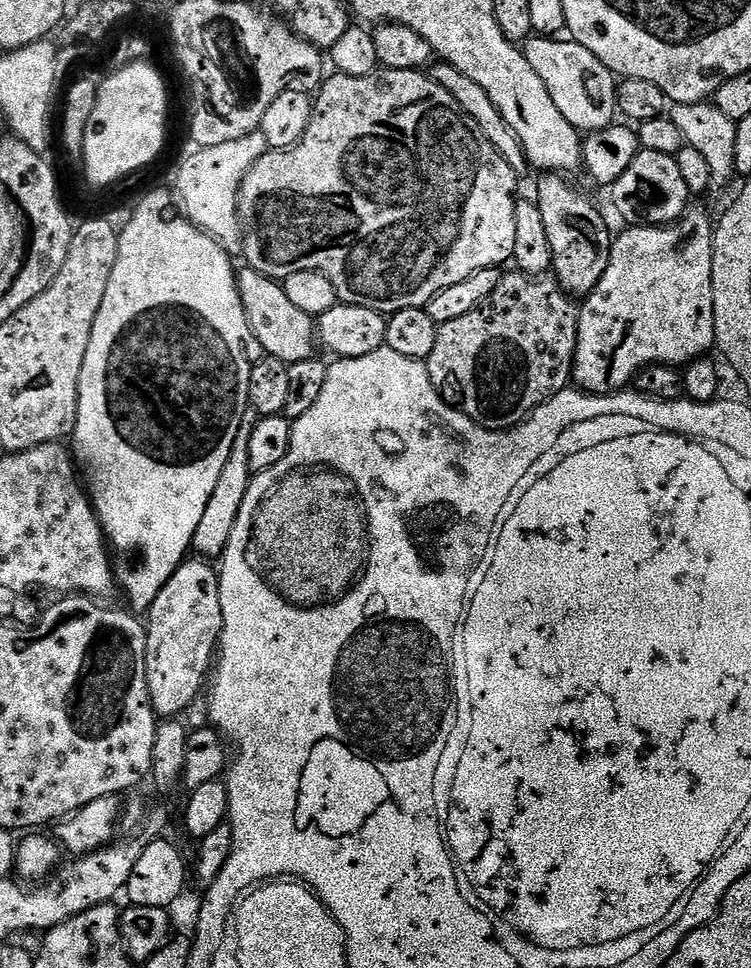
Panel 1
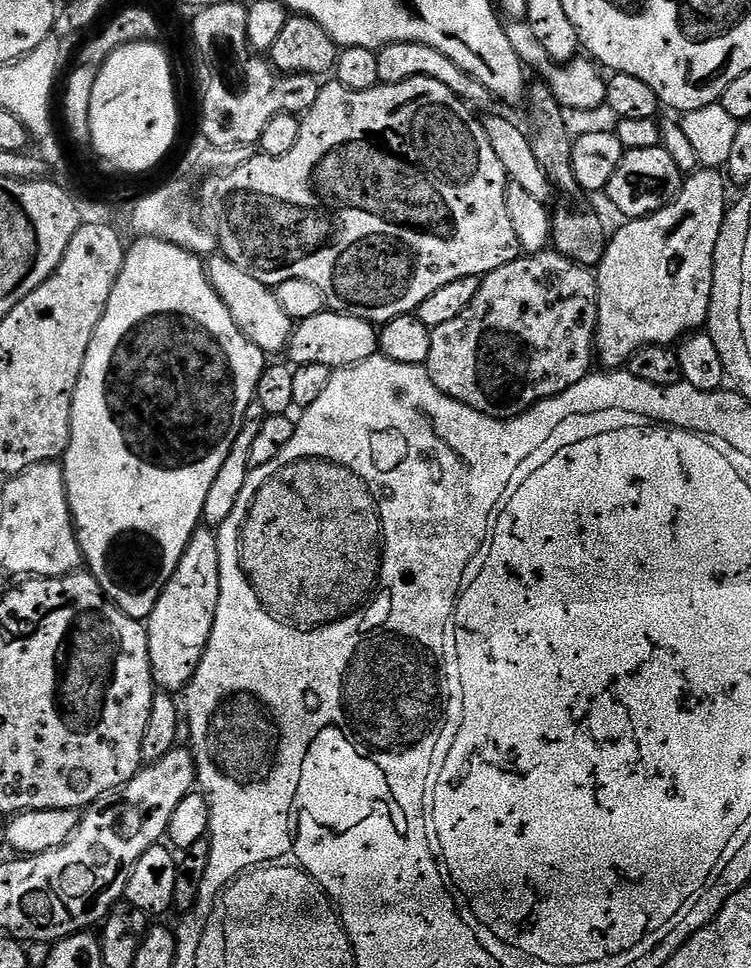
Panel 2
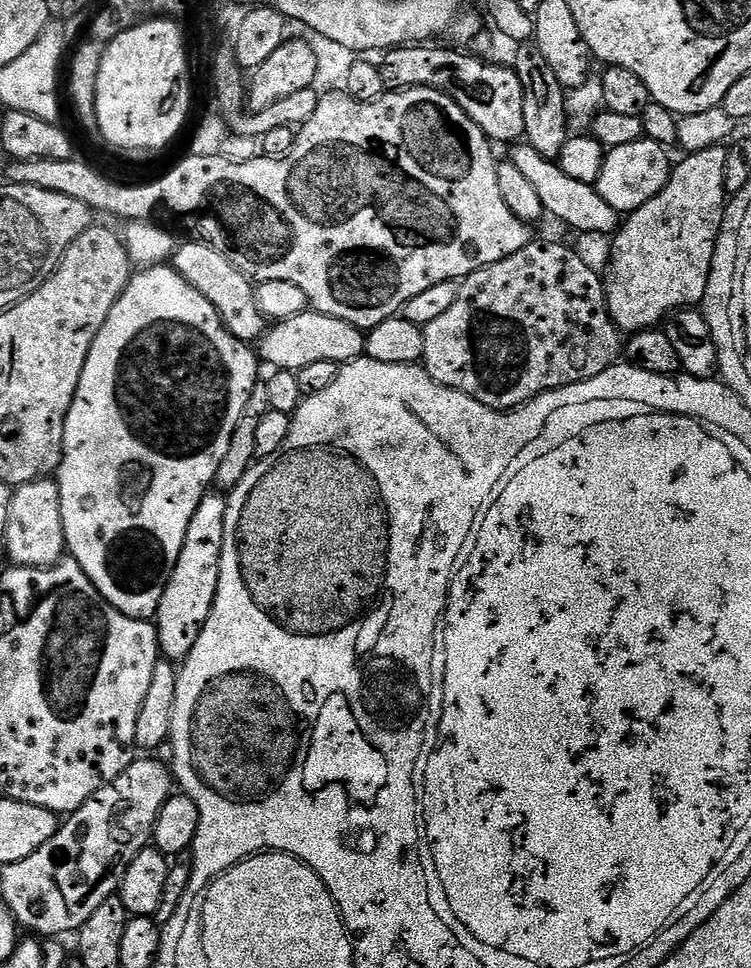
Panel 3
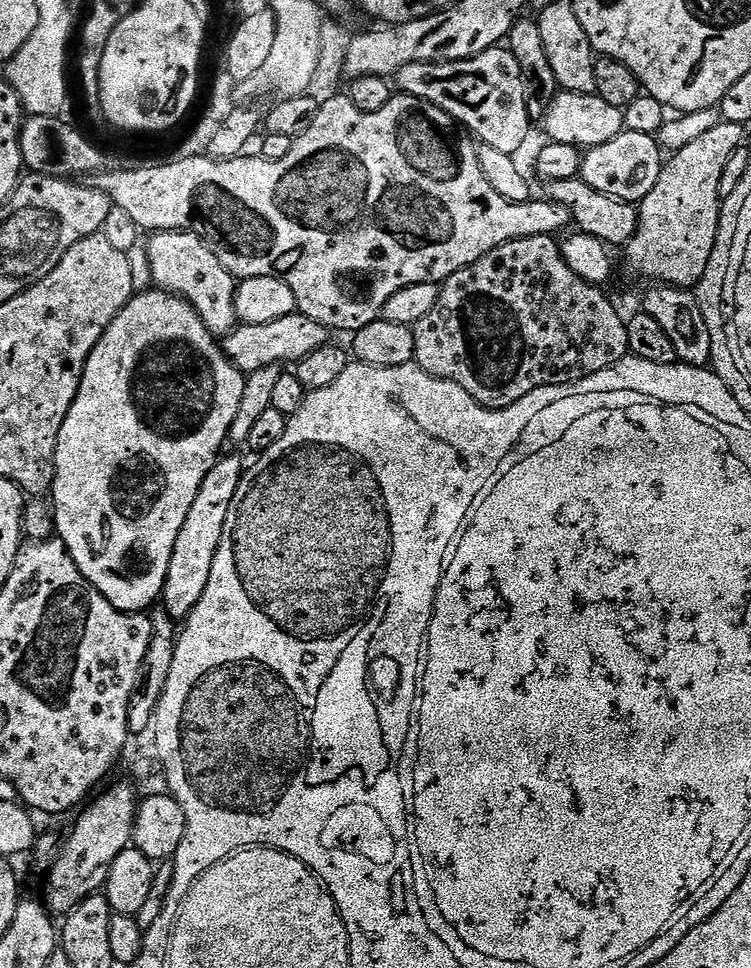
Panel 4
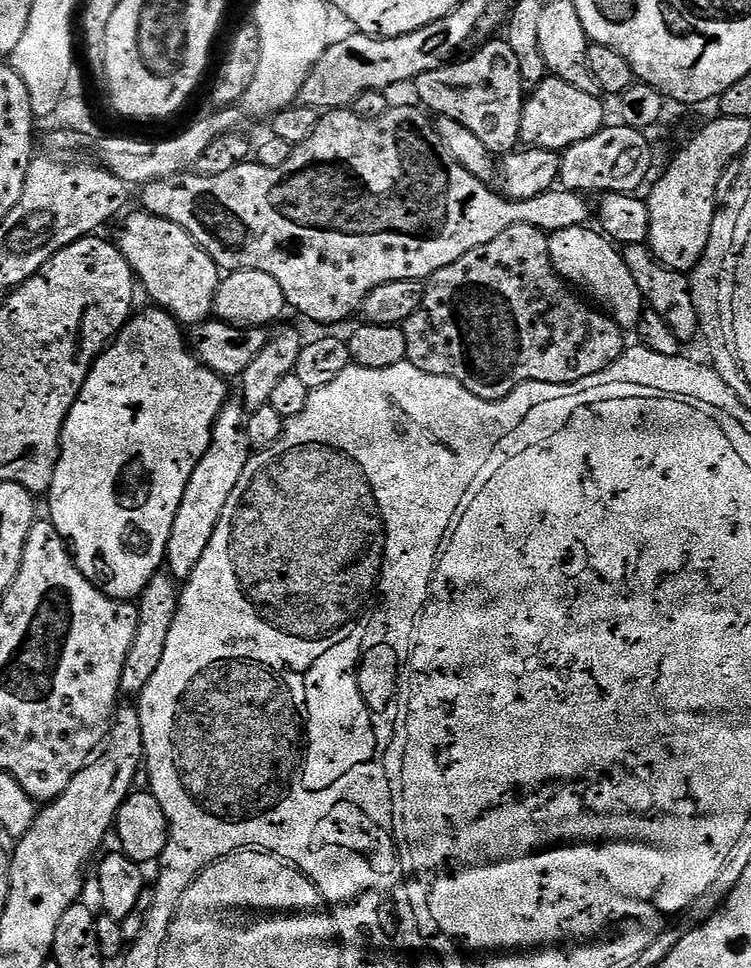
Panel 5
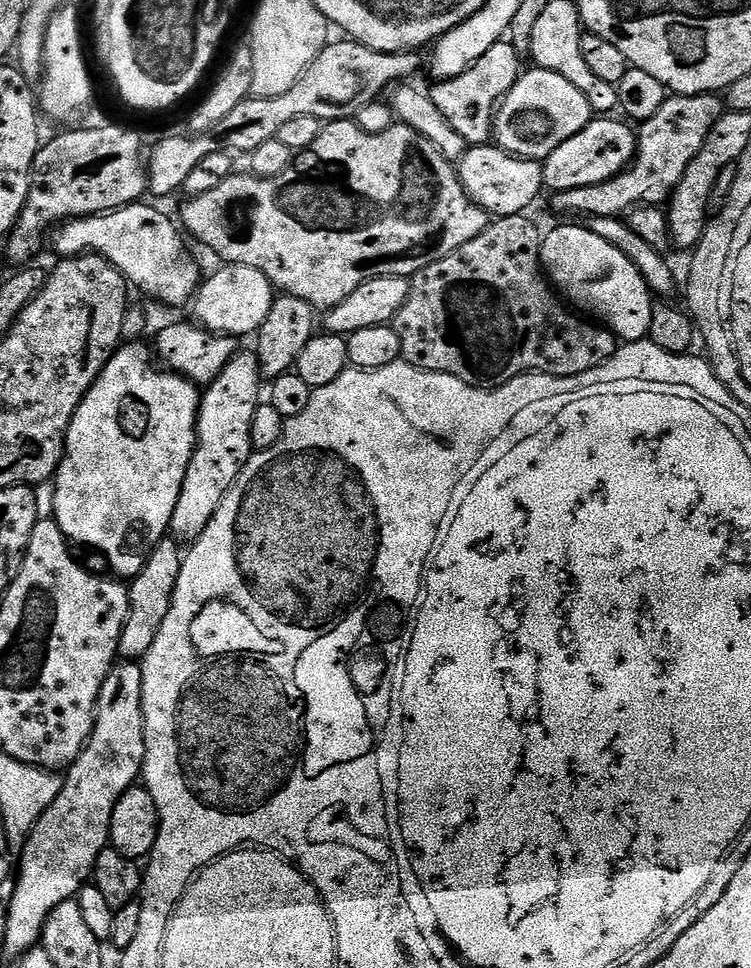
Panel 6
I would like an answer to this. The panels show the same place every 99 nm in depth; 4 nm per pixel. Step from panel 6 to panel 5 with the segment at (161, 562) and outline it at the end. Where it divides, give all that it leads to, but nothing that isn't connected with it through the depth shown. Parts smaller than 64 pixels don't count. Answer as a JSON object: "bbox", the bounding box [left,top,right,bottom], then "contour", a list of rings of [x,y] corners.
{"bbox":[120,571,181,697],"contour":[[[167,571],[157,572],[146,586],[146,590],[138,598],[138,630],[126,658],[124,677],[120,683],[120,691],[125,697],[139,697],[141,690],[154,678],[154,670],[158,670],[158,662],[162,662],[162,654],[166,651],[166,638],[170,638],[170,628],[174,626],[176,611],[180,605],[181,589],[175,576]]]}

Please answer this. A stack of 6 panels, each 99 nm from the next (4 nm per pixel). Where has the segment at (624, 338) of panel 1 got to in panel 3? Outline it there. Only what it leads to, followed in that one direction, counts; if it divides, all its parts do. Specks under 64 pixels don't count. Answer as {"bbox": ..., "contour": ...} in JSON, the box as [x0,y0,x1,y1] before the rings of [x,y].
{"bbox":[602,146,728,333],"contour":[[[721,146],[685,155],[685,160],[673,167],[672,178],[665,188],[657,196],[650,198],[646,206],[627,213],[626,219],[615,233],[611,241],[612,261],[608,264],[608,273],[605,271],[602,279],[608,309],[621,333],[645,332],[667,320],[672,313],[699,305],[703,301],[712,269],[716,239],[724,221],[724,171],[728,151],[727,147]]]}

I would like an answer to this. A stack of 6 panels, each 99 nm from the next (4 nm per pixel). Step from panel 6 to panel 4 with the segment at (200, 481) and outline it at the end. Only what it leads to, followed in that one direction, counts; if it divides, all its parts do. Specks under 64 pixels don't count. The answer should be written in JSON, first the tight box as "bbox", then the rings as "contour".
{"bbox":[162,455,245,618],"contour":[[[221,455],[210,474],[206,474],[198,490],[198,498],[194,498],[194,506],[190,506],[186,522],[182,522],[182,530],[178,530],[178,542],[174,542],[174,554],[170,554],[170,570],[166,570],[162,597],[163,611],[169,612],[174,618],[187,617],[192,608],[198,606],[198,598],[202,598],[206,582],[210,582],[210,566],[214,566],[214,554],[222,542],[226,514],[230,510],[230,502],[234,502],[234,494],[244,470],[245,465],[240,464],[238,457]]]}

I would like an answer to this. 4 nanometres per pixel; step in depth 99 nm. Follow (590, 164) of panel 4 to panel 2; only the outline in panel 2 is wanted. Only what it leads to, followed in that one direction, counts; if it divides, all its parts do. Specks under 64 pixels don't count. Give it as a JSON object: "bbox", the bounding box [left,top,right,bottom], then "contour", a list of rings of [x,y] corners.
{"bbox":[606,146,682,220],"contour":[[[661,146],[646,150],[627,150],[624,153],[618,170],[614,170],[614,178],[610,178],[606,189],[606,197],[628,220],[641,220],[644,216],[652,216],[675,200],[682,187],[681,172],[674,164],[674,158]]]}

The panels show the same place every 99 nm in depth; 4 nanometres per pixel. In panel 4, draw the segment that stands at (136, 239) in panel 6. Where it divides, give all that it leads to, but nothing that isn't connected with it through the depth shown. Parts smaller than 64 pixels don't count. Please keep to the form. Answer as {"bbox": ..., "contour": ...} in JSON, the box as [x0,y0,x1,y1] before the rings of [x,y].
{"bbox":[148,232,237,338],"contour":[[[153,232],[148,239],[148,268],[152,271],[152,280],[157,289],[167,290],[173,296],[187,302],[202,318],[206,330],[210,330],[213,336],[223,338],[236,327],[236,286],[237,277],[218,262],[218,258],[208,249],[208,245],[200,240],[192,232]]]}

